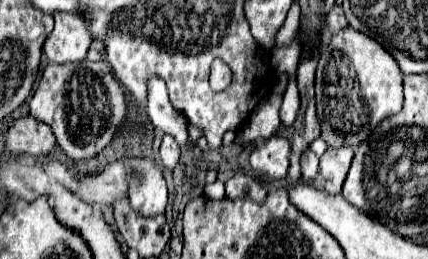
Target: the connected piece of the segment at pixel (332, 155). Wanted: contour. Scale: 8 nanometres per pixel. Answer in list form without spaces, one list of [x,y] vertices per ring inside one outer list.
[[[339,147],[339,149],[327,149],[321,157],[321,175],[325,179],[325,191],[327,193],[341,193],[343,181],[347,177],[349,165],[353,159],[353,147]]]

